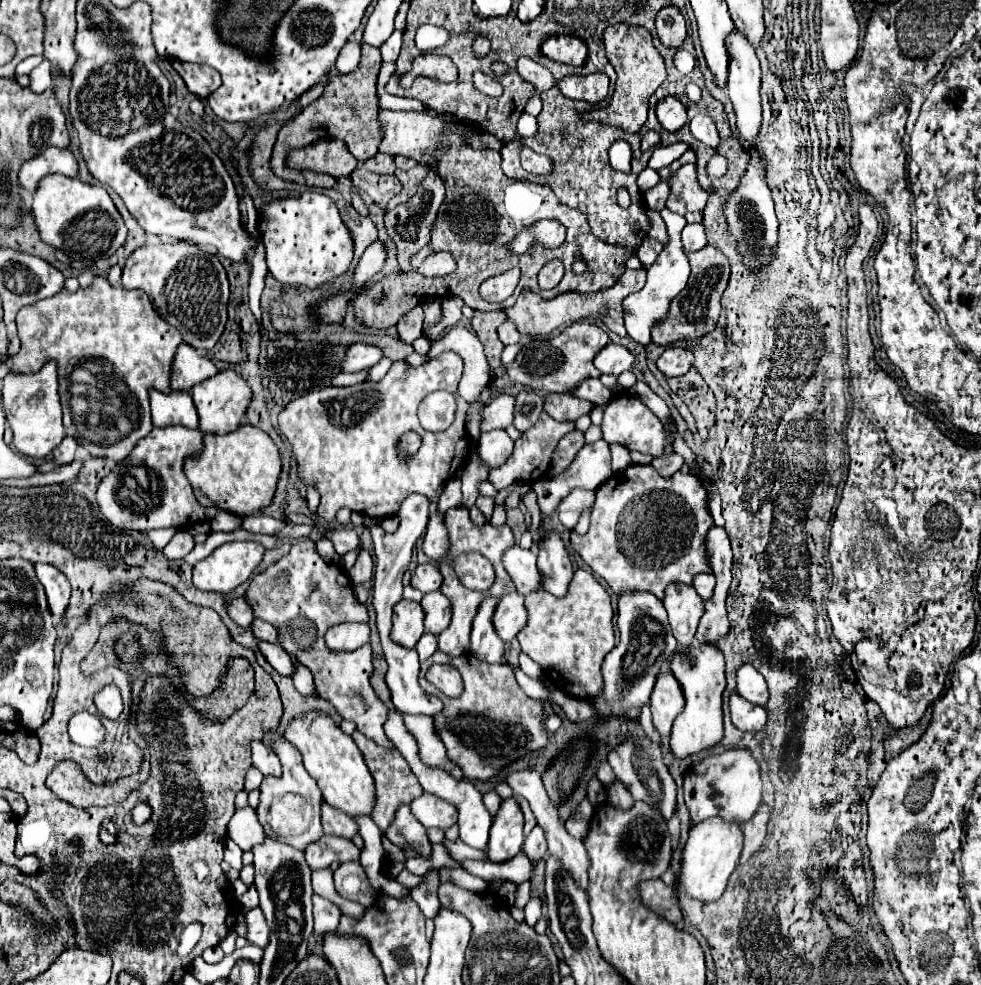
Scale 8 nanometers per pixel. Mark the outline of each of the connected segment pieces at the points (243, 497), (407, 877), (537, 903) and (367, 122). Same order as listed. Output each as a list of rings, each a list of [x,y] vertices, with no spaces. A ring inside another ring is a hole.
[[[243,424],[227,436],[205,434],[203,442],[205,450],[199,456],[189,458],[185,464],[185,474],[199,504],[217,506],[219,510],[245,518],[273,502],[283,462],[277,446],[263,430]]]
[[[406,868],[397,876],[396,881],[404,885],[409,890],[413,889],[424,880],[424,876],[417,876],[409,872]]]
[[[531,888],[531,898],[525,906],[525,922],[529,926],[535,926],[535,922],[541,918],[541,898],[535,894],[535,890]]]
[[[363,44],[363,58],[361,64],[349,72],[349,74],[339,74],[337,78],[333,78],[333,82],[325,88],[323,96],[317,98],[315,102],[311,102],[309,106],[303,108],[303,112],[299,116],[295,116],[291,122],[283,124],[283,128],[277,134],[277,142],[273,146],[273,154],[271,154],[271,170],[275,176],[289,180],[289,182],[297,182],[303,186],[313,186],[313,188],[321,188],[321,182],[311,182],[313,178],[309,178],[309,172],[291,172],[285,166],[285,156],[291,148],[301,148],[307,146],[309,142],[321,140],[321,138],[341,138],[345,140],[349,152],[357,158],[357,160],[369,160],[379,152],[379,142],[381,142],[381,132],[379,132],[379,122],[377,122],[377,74],[379,74],[379,64],[381,64],[381,54],[377,48]]]

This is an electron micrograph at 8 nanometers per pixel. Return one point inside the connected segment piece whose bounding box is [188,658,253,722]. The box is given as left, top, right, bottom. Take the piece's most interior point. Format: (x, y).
(236, 687)

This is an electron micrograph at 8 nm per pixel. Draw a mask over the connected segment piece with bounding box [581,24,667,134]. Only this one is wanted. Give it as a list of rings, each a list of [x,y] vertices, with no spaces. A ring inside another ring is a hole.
[[[627,24],[607,26],[603,32],[603,42],[605,42],[607,58],[617,72],[617,86],[611,96],[611,104],[607,108],[585,110],[581,114],[581,118],[583,118],[583,122],[599,122],[599,124],[620,127],[630,134],[639,133],[647,120],[649,96],[667,78],[663,56],[653,46],[651,34],[639,26],[627,26]]]

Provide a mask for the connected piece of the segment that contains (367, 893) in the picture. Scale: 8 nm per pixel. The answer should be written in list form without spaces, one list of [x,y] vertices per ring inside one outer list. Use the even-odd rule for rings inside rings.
[[[343,862],[335,870],[335,890],[341,898],[355,900],[363,906],[371,906],[375,902],[375,890],[359,862]]]

